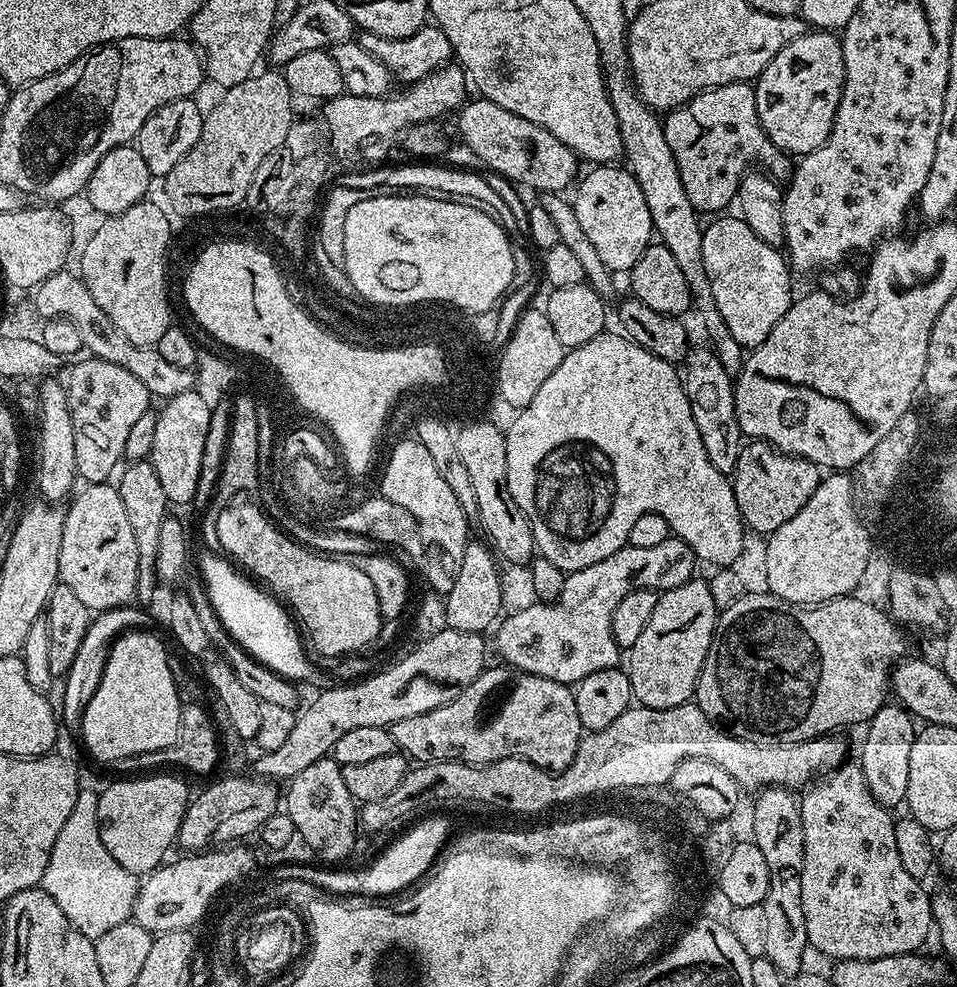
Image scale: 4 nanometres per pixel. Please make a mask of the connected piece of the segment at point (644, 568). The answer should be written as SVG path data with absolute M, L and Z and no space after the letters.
M675 538L647 548L622 547L610 558L594 562L594 566L567 573L559 599L552 603L531 602L508 617L505 615L495 629L494 652L504 659L501 661L507 667L575 686L586 674L615 668L621 663L622 649L614 642L612 615L622 598L637 586L659 589L663 580L685 584L693 579L696 567L698 561L692 547Z

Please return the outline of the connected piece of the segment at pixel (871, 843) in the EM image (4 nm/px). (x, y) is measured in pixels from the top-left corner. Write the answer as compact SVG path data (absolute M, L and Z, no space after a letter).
M845 762L841 764L839 768L827 773L823 778L817 779L804 794L805 796L802 796L799 801L805 834L805 866L802 868L802 909L806 918L806 934L808 935L809 945L813 949L816 947L822 955L832 956L831 958L836 960L873 960L874 958L906 956L923 949L920 947L927 942L928 935L933 935L934 932L930 892L924 889L925 885L921 881L910 878L910 874L903 868L898 855L898 845L894 843L896 820L893 813L881 806L874 798L874 794L870 794L870 790L866 786L864 771L860 768L859 763Z

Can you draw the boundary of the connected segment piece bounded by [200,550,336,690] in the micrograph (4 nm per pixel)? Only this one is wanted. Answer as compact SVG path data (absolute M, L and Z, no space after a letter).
M206 551L210 552L203 554L203 563L200 566L200 572L206 584L206 592L204 592L204 594L207 600L210 601L212 608L216 612L216 616L223 622L224 628L229 632L232 639L239 643L245 652L254 657L255 660L264 664L283 678L287 678L287 680L316 685L321 690L335 687L335 680L328 678L314 663L310 662L306 656L306 652L302 648L302 642L304 643L304 640L301 631L297 628L289 611L265 589L262 589L253 581L250 581L251 583L246 581L245 579L247 579L247 577L225 557L222 558L226 561L212 553L215 551Z

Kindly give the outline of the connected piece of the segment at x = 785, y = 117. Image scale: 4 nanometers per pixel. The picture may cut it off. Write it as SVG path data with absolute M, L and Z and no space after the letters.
M828 30L805 31L803 36L784 44L782 50L774 54L770 66L762 70L762 74L754 84L758 118L770 142L774 142L774 146L778 146L781 152L796 158L805 156L807 152L818 150L818 146L826 142L834 126L834 114L838 110L838 102L842 98L844 89L844 59L840 40L832 36L835 35Z

